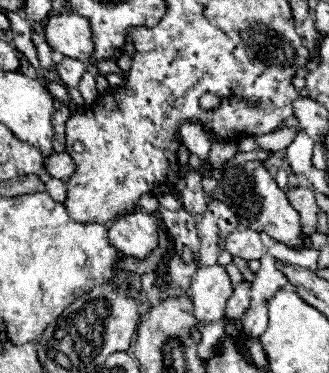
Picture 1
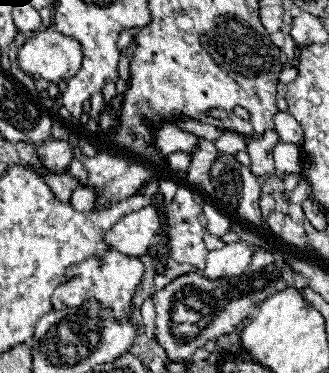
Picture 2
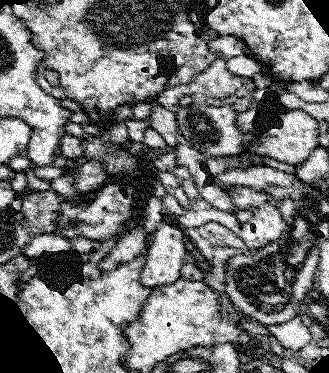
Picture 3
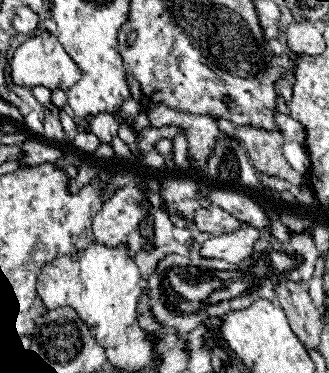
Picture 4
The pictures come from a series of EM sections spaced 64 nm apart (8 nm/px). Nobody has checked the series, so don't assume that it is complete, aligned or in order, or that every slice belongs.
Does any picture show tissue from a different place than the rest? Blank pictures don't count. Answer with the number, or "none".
none

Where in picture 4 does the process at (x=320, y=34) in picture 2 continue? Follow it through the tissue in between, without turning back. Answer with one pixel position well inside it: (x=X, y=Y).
(x=304, y=38)

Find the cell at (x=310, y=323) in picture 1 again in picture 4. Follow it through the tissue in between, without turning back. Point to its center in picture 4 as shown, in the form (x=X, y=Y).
(x=274, y=359)

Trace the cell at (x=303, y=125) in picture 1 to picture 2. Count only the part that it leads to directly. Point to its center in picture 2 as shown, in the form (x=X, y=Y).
(x=287, y=129)

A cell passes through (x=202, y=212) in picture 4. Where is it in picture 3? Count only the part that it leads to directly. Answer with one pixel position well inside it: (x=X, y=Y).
(x=245, y=197)

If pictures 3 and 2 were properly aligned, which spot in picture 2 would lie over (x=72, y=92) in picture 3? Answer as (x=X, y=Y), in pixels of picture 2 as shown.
(x=137, y=67)

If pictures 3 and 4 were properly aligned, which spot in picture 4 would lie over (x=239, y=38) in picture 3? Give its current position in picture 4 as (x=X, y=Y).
(x=309, y=132)

